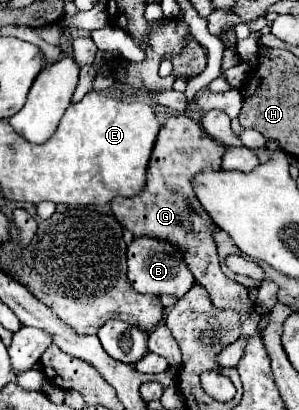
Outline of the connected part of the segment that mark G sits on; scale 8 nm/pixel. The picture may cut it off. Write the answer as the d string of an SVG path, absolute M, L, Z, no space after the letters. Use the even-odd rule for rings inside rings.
M187 114L169 116L161 128L167 128L167 130L161 130L157 136L157 142L149 160L145 190L133 198L113 198L111 200L113 214L123 228L133 232L135 238L151 236L151 238L161 238L161 240L169 240L177 244L185 252L185 260L195 280L203 288L207 288L213 304L217 308L225 308L225 310L231 308L237 312L245 312L253 306L249 298L249 290L221 272L219 260L217 260L217 248L211 236L215 224L209 218L209 214L203 210L203 206L199 204L195 192L191 190L191 178L199 170L221 168L225 144L209 138L203 132L203 128Z

